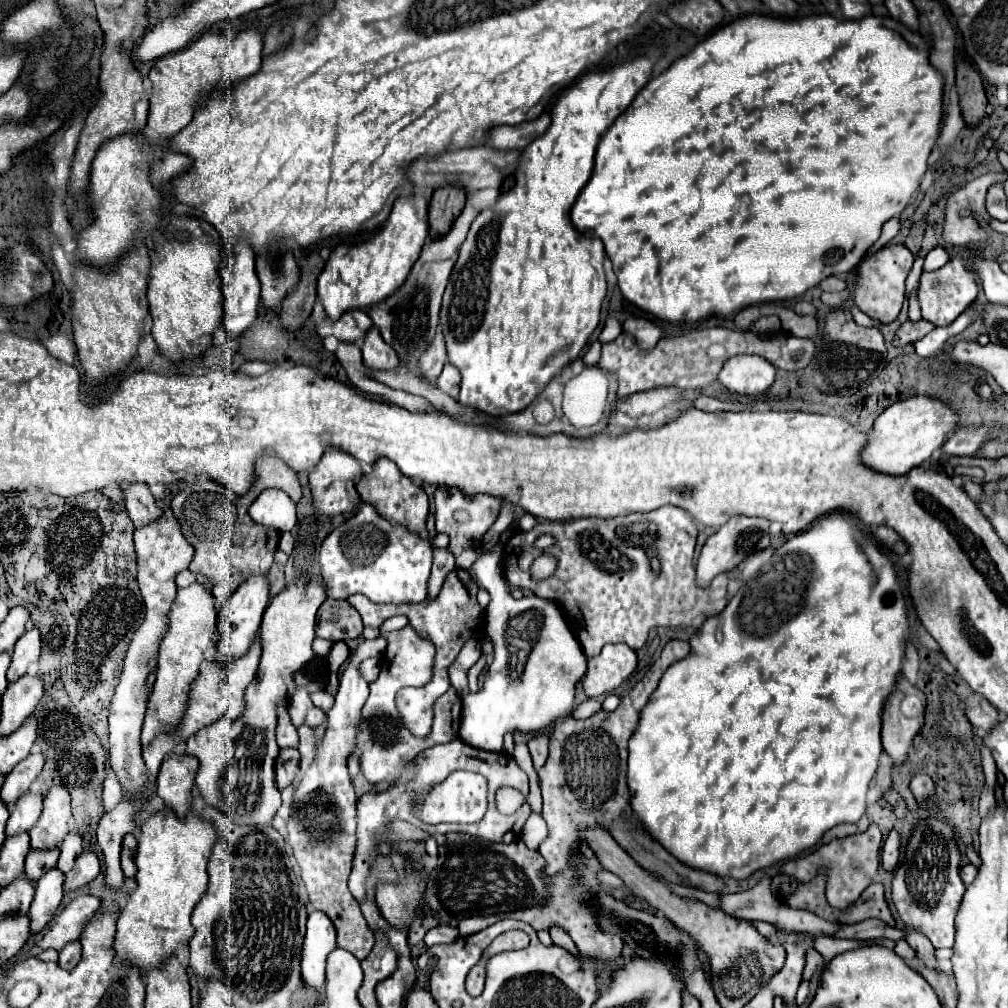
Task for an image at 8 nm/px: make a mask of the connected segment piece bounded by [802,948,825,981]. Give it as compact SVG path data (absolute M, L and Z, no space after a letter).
M814 948L808 949L806 953L806 963L802 973L802 981L810 980L818 973L818 969L824 966L824 960L820 953L818 953Z

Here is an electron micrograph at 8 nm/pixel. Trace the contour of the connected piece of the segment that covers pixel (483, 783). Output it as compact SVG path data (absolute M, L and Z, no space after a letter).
M453 772L453 776L449 774L449 780L451 782L441 782L435 786L435 790L429 790L429 794L419 804L415 804L413 814L425 824L479 822L487 812L487 780L475 772Z

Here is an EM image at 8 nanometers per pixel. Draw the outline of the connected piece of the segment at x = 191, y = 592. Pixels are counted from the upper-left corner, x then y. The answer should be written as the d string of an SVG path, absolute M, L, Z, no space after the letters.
M193 584L177 592L177 598L169 612L169 630L161 642L159 658L157 658L157 678L153 684L153 692L147 702L147 714L141 732L141 748L159 736L161 732L169 732L169 728L177 726L181 720L181 712L185 712L185 700L189 700L189 684L197 678L199 664L205 660L207 650L215 648L215 630L217 630L217 612L215 612L213 594L209 594L201 584Z

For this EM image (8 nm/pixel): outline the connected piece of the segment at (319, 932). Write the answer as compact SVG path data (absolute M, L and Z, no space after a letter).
M311 912L307 920L307 934L301 954L301 972L305 984L315 992L323 994L325 984L325 960L329 952L337 948L333 922L325 912Z

